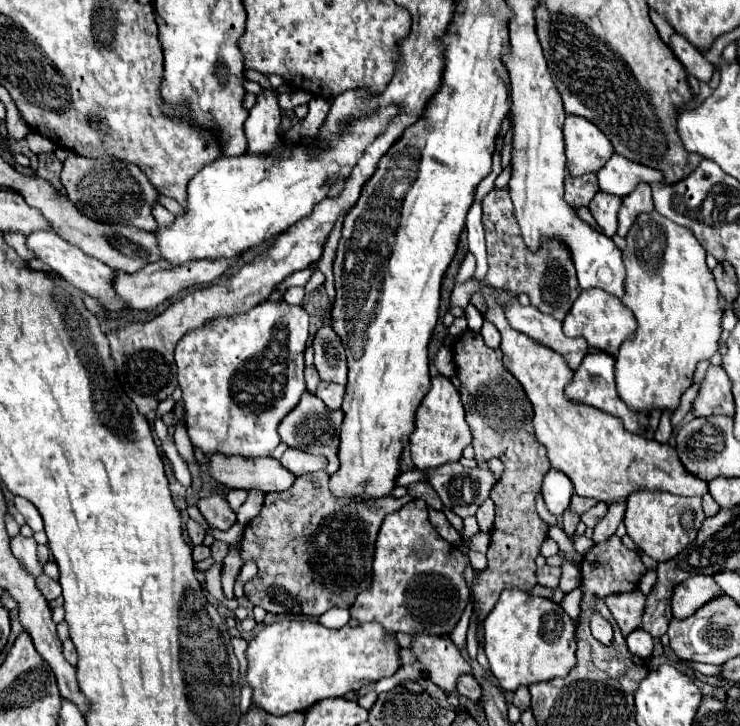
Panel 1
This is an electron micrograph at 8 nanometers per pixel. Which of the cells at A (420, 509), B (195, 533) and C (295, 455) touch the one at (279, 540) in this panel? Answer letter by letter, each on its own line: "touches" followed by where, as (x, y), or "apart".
A: touches (374, 552)
B: apart
C: touches (311, 471)

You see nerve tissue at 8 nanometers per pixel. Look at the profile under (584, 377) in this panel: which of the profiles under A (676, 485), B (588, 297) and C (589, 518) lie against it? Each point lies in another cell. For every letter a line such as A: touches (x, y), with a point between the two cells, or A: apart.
A: touches (594, 406)
B: touches (606, 353)
C: apart

